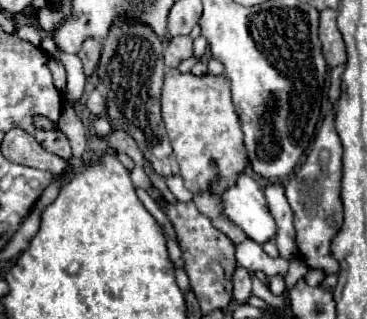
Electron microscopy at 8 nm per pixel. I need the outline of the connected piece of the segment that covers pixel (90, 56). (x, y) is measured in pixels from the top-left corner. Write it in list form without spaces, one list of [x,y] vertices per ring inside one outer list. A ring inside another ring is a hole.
[[[87,38],[83,44],[81,44],[81,50],[79,50],[79,58],[83,60],[83,68],[85,68],[85,74],[91,76],[97,62],[99,62],[99,56],[101,56],[101,46],[103,42],[97,40],[97,38]]]

